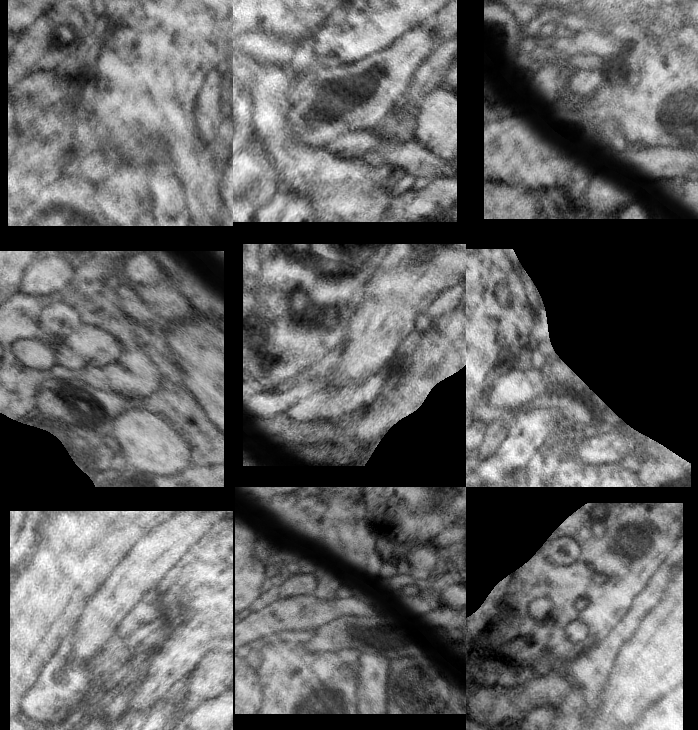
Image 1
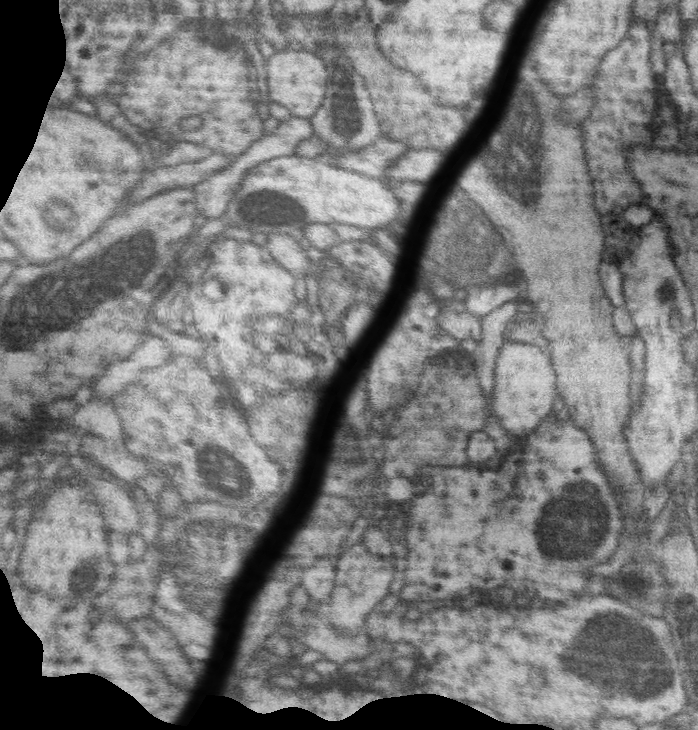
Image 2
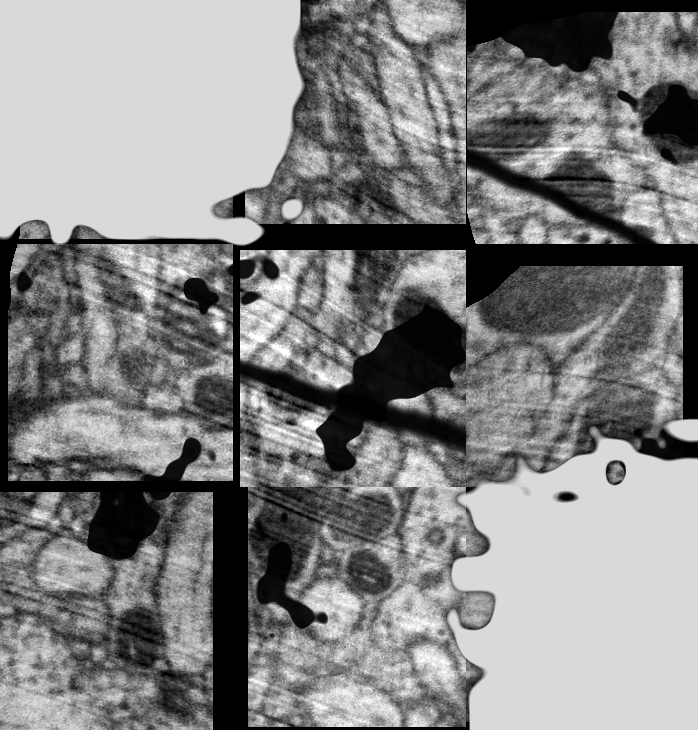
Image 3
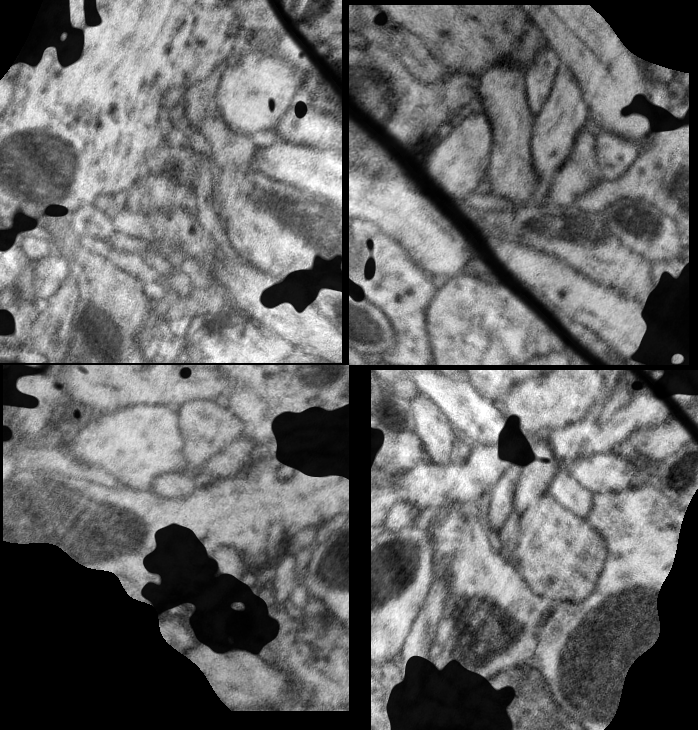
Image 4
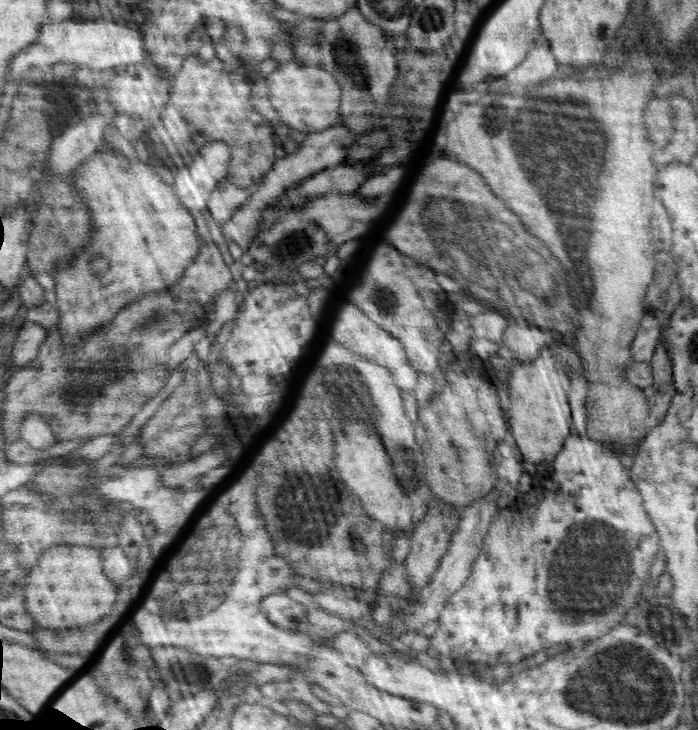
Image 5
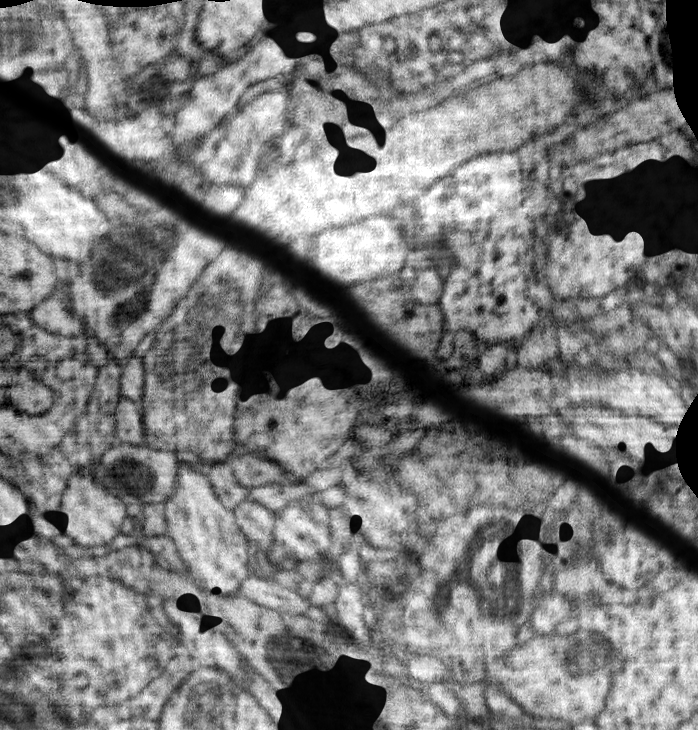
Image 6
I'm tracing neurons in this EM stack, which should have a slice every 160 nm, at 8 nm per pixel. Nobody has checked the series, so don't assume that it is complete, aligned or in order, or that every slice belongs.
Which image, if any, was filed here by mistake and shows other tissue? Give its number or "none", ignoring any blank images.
none

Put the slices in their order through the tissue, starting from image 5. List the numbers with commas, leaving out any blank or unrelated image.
5, 2, 6, 1, 3, 4

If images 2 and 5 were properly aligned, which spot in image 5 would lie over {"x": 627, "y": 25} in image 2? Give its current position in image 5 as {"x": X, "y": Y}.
{"x": 676, "y": 57}

